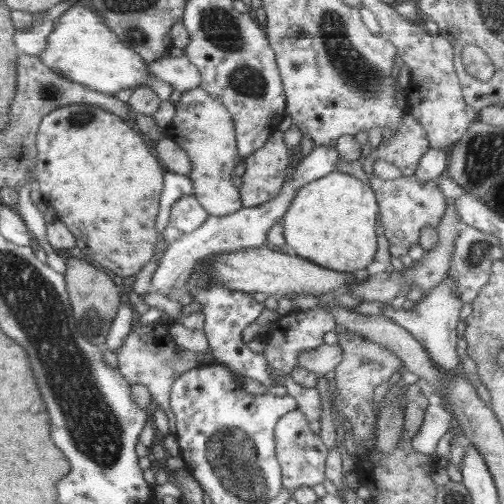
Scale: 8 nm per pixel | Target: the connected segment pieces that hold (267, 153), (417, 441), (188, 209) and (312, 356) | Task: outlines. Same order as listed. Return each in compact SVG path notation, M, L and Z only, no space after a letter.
M273 132L262 145L243 160L246 171L239 186L242 206L257 207L271 201L287 178L290 150L284 143L284 132Z
M429 404L425 411L424 420L416 433L416 436L411 440L413 449L418 454L434 454L438 441L449 430L449 424L452 417L452 412L447 409L445 404Z
M192 194L181 196L172 204L170 224L178 228L183 234L196 230L208 218L208 212Z
M322 343L318 345L318 348L302 351L297 356L297 366L306 368L322 377L327 372L332 372L338 366L342 357L341 346Z

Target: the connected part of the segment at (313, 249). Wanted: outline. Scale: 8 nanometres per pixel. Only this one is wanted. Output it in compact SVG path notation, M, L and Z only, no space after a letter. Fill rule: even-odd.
M334 171L305 184L296 192L283 216L283 235L298 257L334 272L360 274L374 261L377 252L375 228L378 212L377 198L370 185L347 173Z

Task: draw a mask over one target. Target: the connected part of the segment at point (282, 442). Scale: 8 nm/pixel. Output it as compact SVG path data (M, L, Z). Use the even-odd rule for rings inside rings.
M292 410L278 419L275 426L276 454L281 466L282 484L293 493L302 486L314 487L325 480L325 462L329 448L318 433L312 432L302 411Z

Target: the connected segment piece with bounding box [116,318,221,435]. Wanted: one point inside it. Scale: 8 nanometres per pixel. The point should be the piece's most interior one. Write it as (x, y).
(150, 357)

